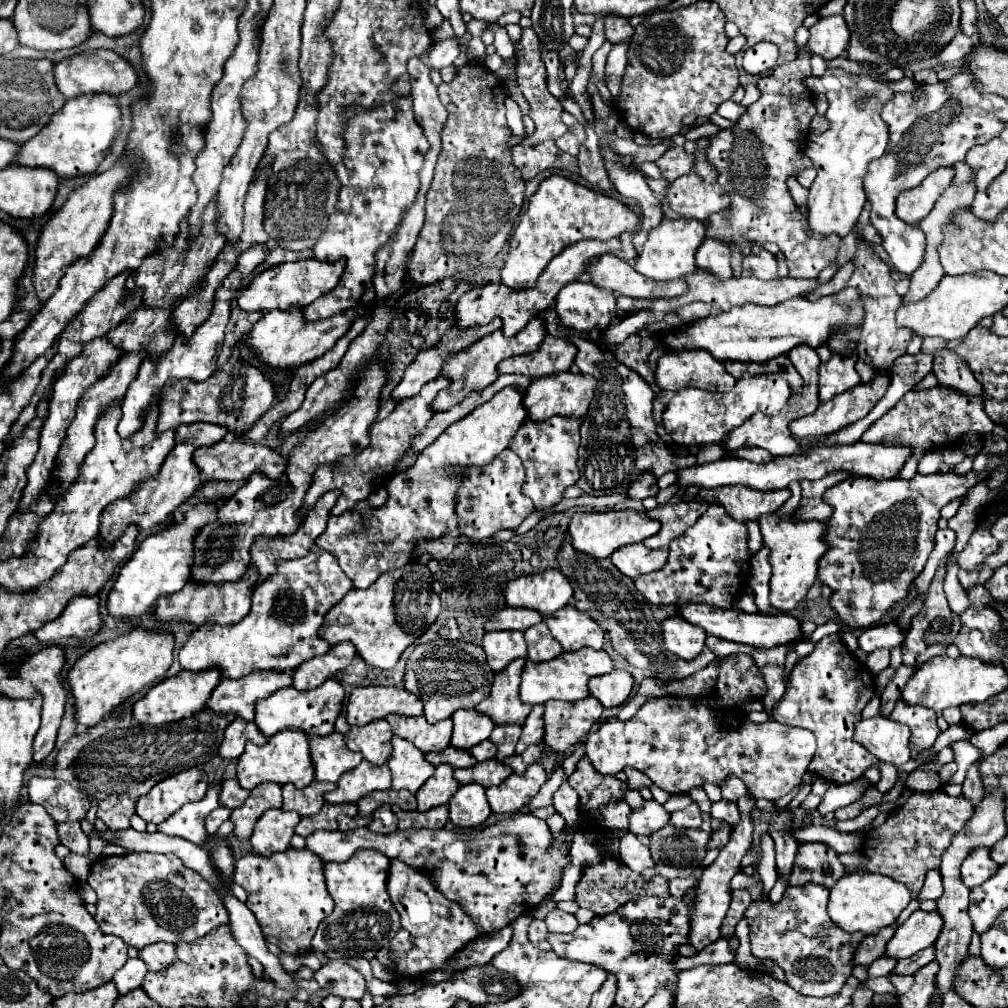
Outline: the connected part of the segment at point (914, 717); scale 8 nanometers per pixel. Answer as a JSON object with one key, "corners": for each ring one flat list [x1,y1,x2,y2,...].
{"corners":[[898,700,890,718,910,726,910,730,912,730,910,748,918,748,918,750,930,748,940,734,940,728,936,726,936,712,932,712,928,708,906,706,902,700]]}

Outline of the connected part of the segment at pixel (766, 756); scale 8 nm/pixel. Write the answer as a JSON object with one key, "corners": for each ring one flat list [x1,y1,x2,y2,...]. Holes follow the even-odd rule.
{"corners":[[732,654,720,666,716,694,712,698,650,698,634,718,626,722,610,720,588,734,586,756,602,774,616,776,624,766,632,766,644,772,658,788,672,794,700,788,706,782,720,786,728,776,736,776,748,786,754,798,782,798,802,782,816,752,816,740,814,734,804,728,778,722,750,722,744,706,764,696,764,674,754,658],[730,718,738,720,738,728,728,726]]}

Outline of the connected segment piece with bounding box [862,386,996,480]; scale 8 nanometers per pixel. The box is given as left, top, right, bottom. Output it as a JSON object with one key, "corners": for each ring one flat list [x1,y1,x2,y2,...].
{"corners":[[936,386,930,390,912,390,902,400,888,410,882,418,878,418,862,436,866,444,882,444,882,446,906,446,912,450,904,468,898,472,898,480,910,480,916,474,916,466,920,458,930,450,952,448,966,432,974,432,980,436,988,436,994,430,994,422,984,412,982,396,968,396,954,388]]}

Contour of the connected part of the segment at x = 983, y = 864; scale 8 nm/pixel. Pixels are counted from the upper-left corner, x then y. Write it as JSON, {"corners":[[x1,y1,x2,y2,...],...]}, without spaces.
{"corners":[[976,848,962,864,962,882,968,888,984,884,994,872,998,870,998,864,988,856,988,848]]}

